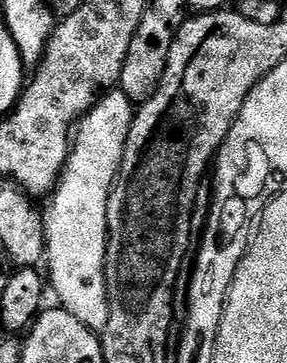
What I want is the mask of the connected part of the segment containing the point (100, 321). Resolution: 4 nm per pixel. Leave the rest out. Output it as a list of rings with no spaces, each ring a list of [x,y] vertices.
[[[108,92],[99,103],[79,119],[73,134],[71,155],[67,157],[67,166],[59,177],[59,185],[53,191],[51,203],[42,211],[44,240],[46,242],[45,267],[49,275],[49,286],[55,289],[59,297],[58,305],[68,310],[81,324],[89,329],[101,332],[109,320],[107,303],[107,277],[105,276],[105,256],[107,255],[107,201],[111,185],[119,171],[119,165],[125,152],[127,133],[131,127],[133,103],[121,92]]]

